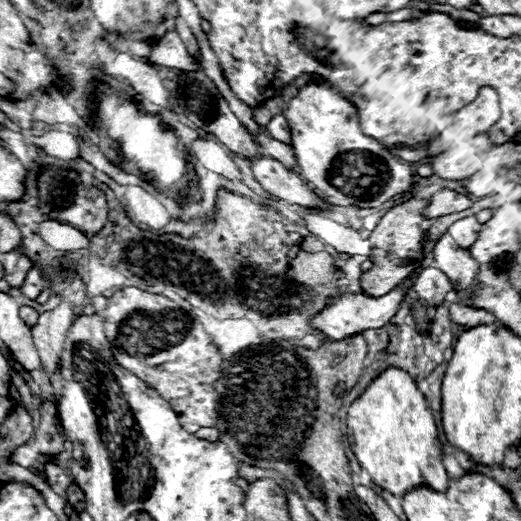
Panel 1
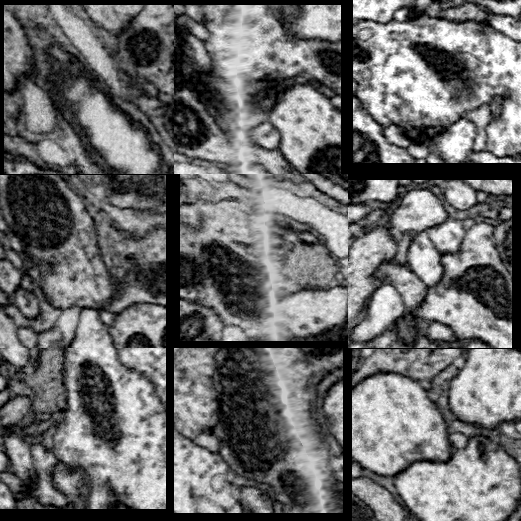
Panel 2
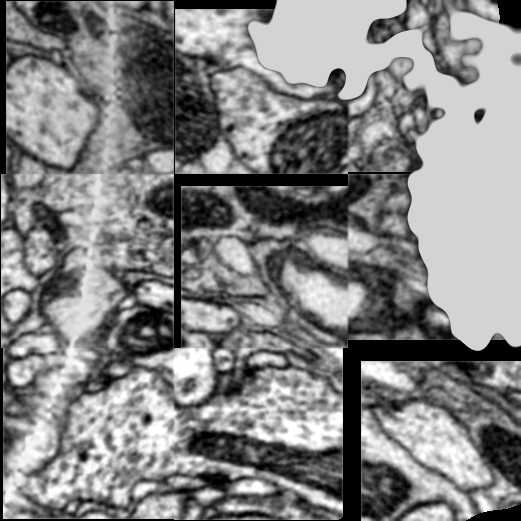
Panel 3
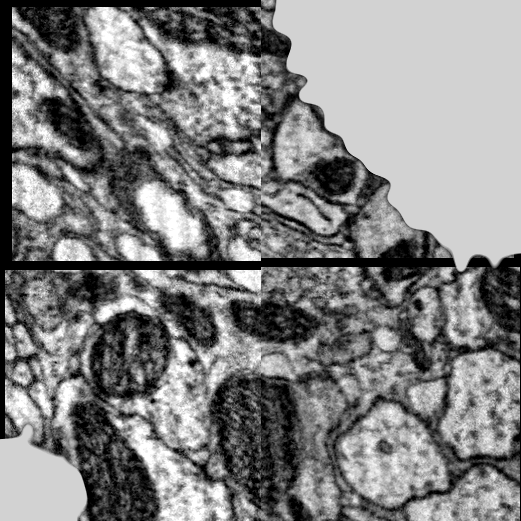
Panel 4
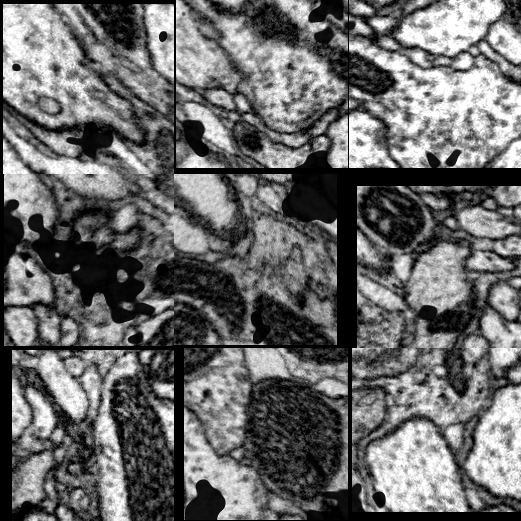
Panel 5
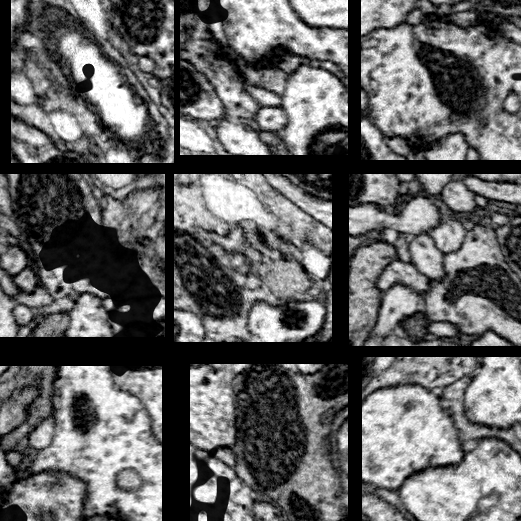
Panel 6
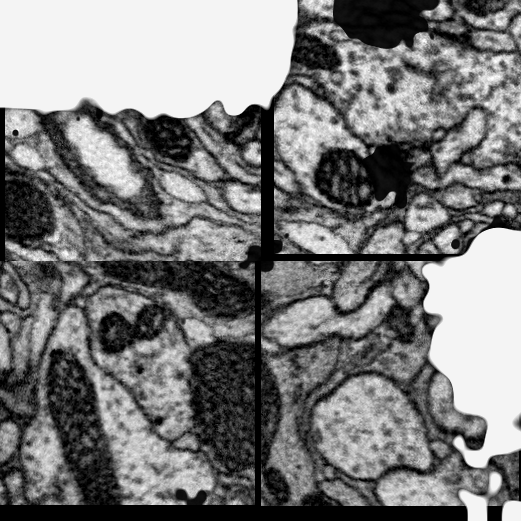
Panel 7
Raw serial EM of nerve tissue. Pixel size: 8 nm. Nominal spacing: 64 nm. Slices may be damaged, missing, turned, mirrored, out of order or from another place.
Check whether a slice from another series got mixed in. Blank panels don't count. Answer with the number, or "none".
none

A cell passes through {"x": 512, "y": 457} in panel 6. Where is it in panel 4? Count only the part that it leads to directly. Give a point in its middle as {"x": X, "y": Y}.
{"x": 484, "y": 510}

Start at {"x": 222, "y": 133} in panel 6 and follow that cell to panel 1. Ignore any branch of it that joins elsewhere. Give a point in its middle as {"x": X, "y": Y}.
{"x": 273, "y": 176}

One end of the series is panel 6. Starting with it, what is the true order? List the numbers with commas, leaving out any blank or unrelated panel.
6, 2, 7, 1, 5, 3, 4

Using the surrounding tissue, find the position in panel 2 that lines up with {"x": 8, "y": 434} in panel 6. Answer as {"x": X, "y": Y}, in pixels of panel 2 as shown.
{"x": 25, "y": 415}

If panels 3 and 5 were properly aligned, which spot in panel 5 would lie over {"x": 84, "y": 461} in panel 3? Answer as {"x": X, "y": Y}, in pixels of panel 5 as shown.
{"x": 497, "y": 118}

